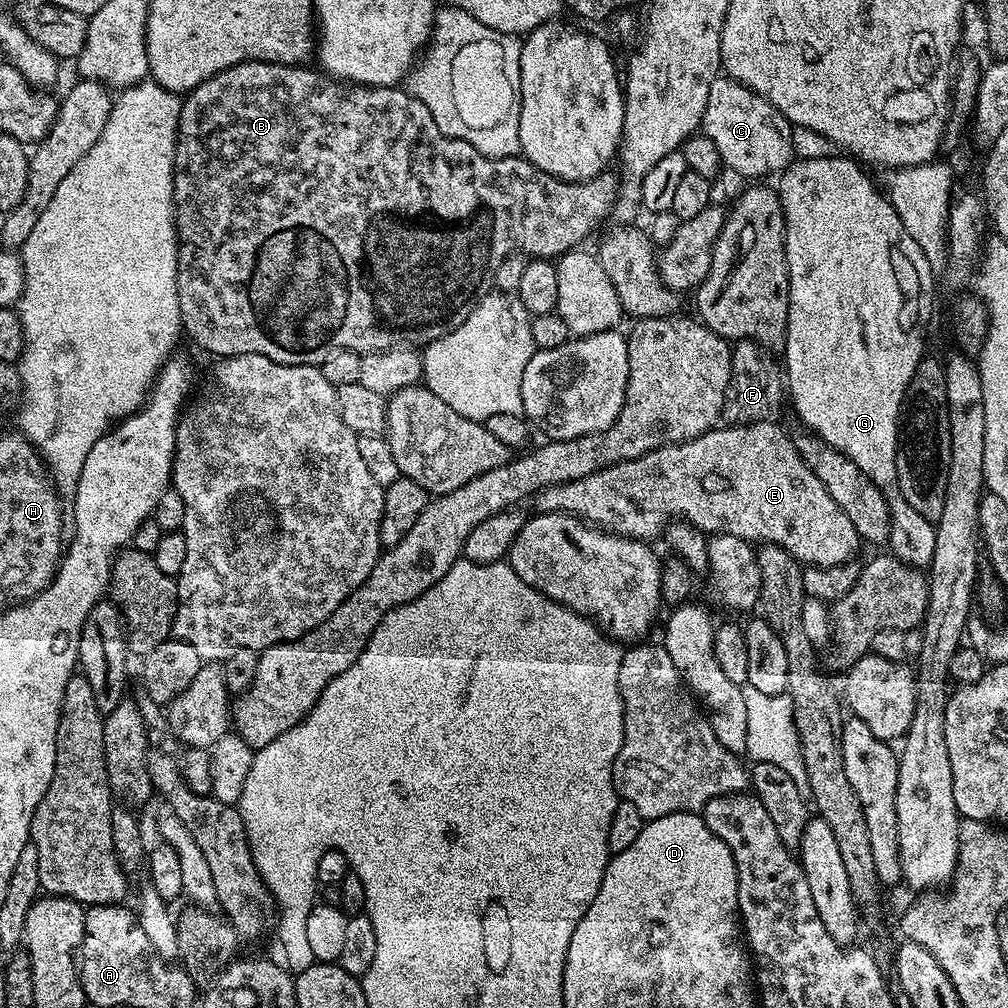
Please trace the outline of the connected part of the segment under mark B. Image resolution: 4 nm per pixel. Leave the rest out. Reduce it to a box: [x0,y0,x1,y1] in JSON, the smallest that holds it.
[172,60,622,366]

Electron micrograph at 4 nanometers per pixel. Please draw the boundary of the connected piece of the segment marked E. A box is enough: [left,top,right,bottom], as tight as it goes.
[534,420,862,568]

